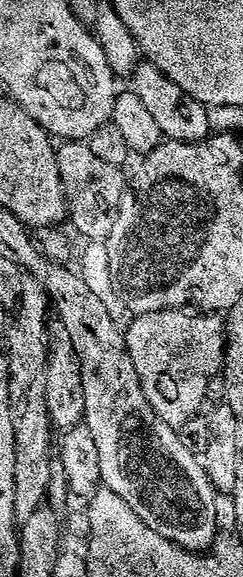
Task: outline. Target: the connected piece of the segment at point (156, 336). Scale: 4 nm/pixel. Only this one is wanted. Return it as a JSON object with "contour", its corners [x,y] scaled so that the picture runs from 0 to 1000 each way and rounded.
{"contour":[[[679,536],[654,542],[593,542],[547,551],[535,570],[514,572],[519,598],[560,638],[576,646],[576,664],[638,707],[642,719],[675,726],[675,733],[745,740],[798,723],[819,721],[831,700],[848,695],[848,679],[864,674],[864,659],[901,652],[905,634],[930,610],[930,574],[909,548],[852,546],[831,539],[757,536]]]}

